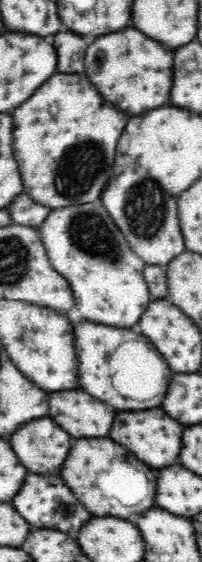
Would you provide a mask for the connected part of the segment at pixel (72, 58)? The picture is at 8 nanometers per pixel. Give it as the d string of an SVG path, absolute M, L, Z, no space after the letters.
M60 32L54 40L54 46L58 48L58 70L60 72L82 72L84 68L84 52L86 42L78 34Z

